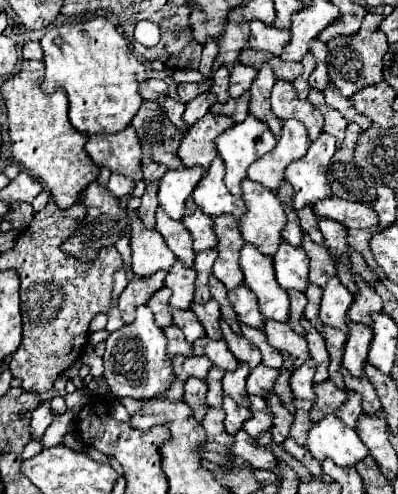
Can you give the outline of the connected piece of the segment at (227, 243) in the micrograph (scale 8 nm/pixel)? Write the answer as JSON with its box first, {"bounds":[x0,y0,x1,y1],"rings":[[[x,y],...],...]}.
{"bounds":[212,216,244,288],"rings":[[[216,216],[214,220],[214,232],[216,232],[216,240],[218,240],[218,258],[212,266],[214,276],[226,286],[226,288],[236,288],[238,284],[242,284],[244,276],[240,272],[240,264],[238,264],[238,252],[244,244],[240,232],[238,232],[238,218],[236,216]]]}

